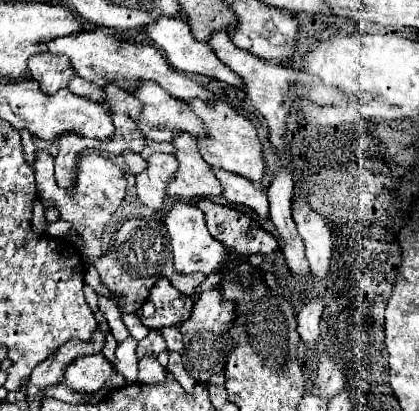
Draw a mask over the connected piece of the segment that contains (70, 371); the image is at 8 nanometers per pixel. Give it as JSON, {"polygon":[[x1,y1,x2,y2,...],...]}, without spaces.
{"polygon":[[103,353,77,357,67,365,61,385,77,393,93,393,103,389,105,383,111,381,111,373,111,363,103,357]]}

